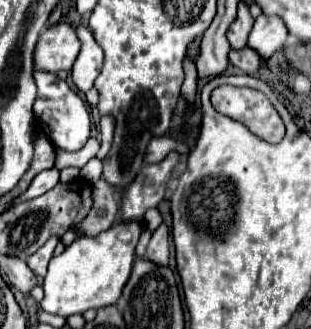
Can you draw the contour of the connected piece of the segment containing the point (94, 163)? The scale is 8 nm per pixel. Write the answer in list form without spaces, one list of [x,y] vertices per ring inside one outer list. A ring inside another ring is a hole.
[[[91,160],[89,164],[85,164],[83,168],[81,168],[81,176],[83,178],[87,178],[87,182],[95,182],[95,180],[99,180],[101,178],[101,160]]]

